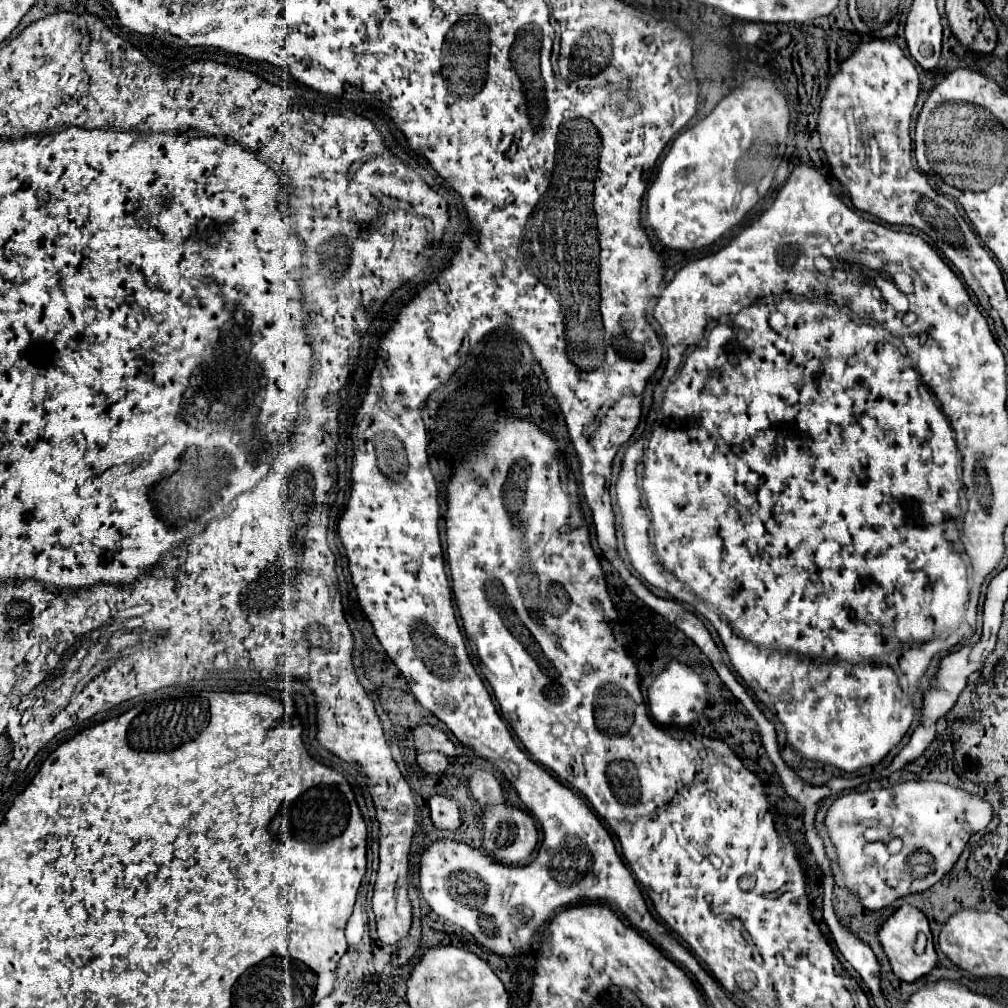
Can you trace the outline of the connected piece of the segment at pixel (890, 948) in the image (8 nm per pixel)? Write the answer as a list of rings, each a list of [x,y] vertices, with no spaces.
[[[902,905],[900,909],[896,909],[896,911],[878,927],[878,941],[880,941],[880,945],[882,945],[882,949],[884,949],[886,957],[888,957],[888,961],[890,961],[890,965],[892,965],[894,975],[896,975],[898,979],[902,979],[902,981],[908,981],[908,983],[912,983],[912,981],[920,979],[922,975],[930,973],[932,967],[938,963],[936,951],[934,951],[934,947],[932,947],[932,939],[928,939],[926,951],[924,951],[922,955],[916,955],[916,953],[912,951],[912,945],[914,945],[914,939],[916,939],[916,933],[918,933],[918,931],[926,933],[926,937],[932,937],[926,915],[924,915],[920,909],[912,907],[912,905]]]

